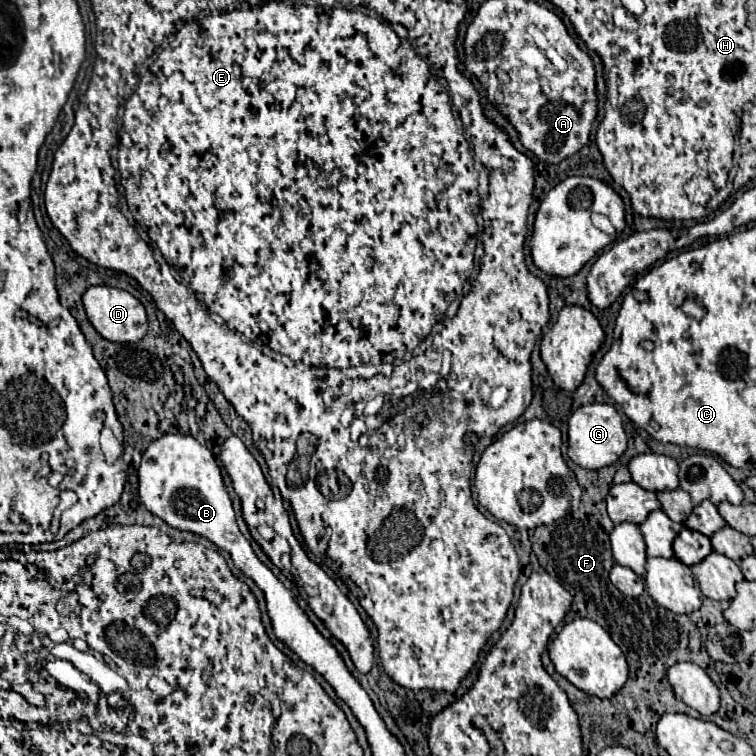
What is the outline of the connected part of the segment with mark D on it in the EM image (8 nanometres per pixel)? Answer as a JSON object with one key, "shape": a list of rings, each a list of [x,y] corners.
{"shape":[[[97,285],[89,287],[83,295],[83,305],[87,311],[87,317],[91,325],[97,329],[97,333],[109,341],[115,343],[137,343],[145,337],[147,333],[147,311],[141,305],[139,299],[135,299],[131,293],[117,289],[117,287],[107,287],[107,285]]]}

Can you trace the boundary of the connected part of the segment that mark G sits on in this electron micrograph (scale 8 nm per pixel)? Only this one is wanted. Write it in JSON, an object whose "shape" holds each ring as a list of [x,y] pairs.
{"shape":[[[591,403],[579,407],[569,419],[569,457],[573,463],[585,469],[601,469],[613,465],[627,449],[627,435],[621,425],[621,417],[613,405]]]}

